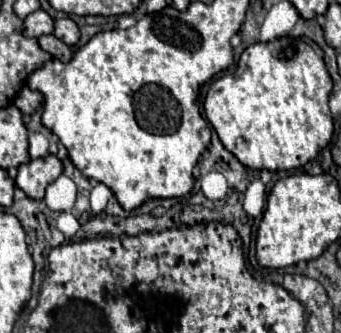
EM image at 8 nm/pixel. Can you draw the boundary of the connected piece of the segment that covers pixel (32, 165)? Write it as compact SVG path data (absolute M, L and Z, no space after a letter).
M48 154L44 158L36 158L30 160L26 164L22 164L18 168L18 176L16 176L16 186L34 200L42 200L44 190L48 184L52 184L60 174L62 174L62 162Z

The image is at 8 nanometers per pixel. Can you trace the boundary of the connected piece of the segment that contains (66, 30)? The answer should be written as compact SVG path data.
M60 18L60 20L56 20L54 36L58 40L62 40L64 44L74 46L78 42L78 38L80 38L80 32L78 32L78 26L70 18Z

